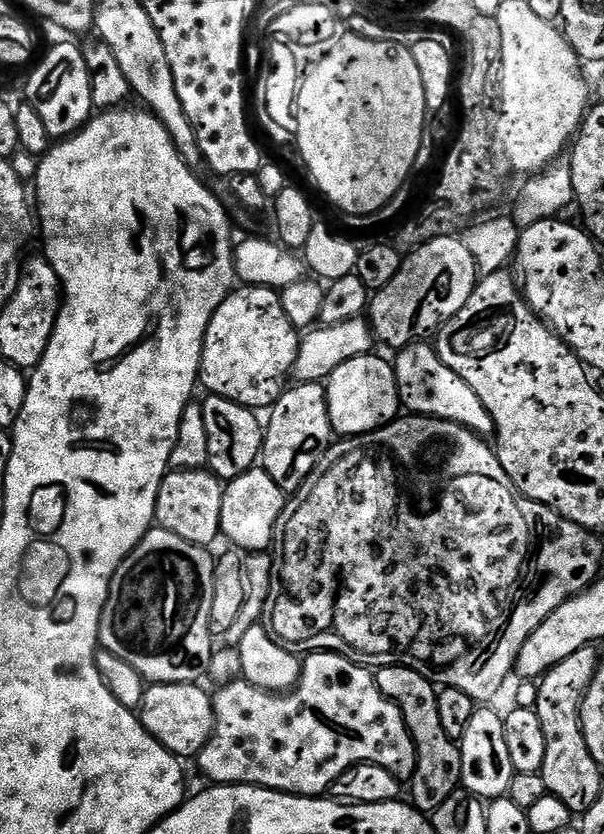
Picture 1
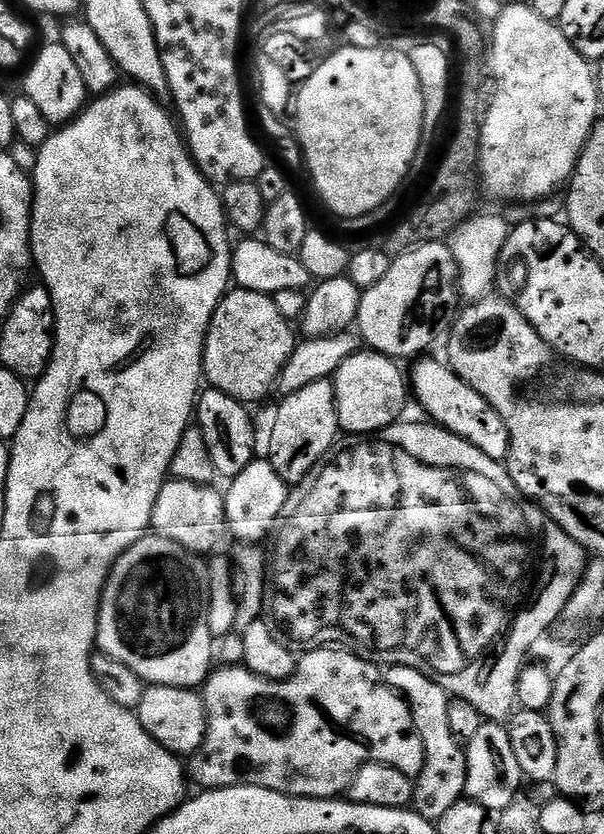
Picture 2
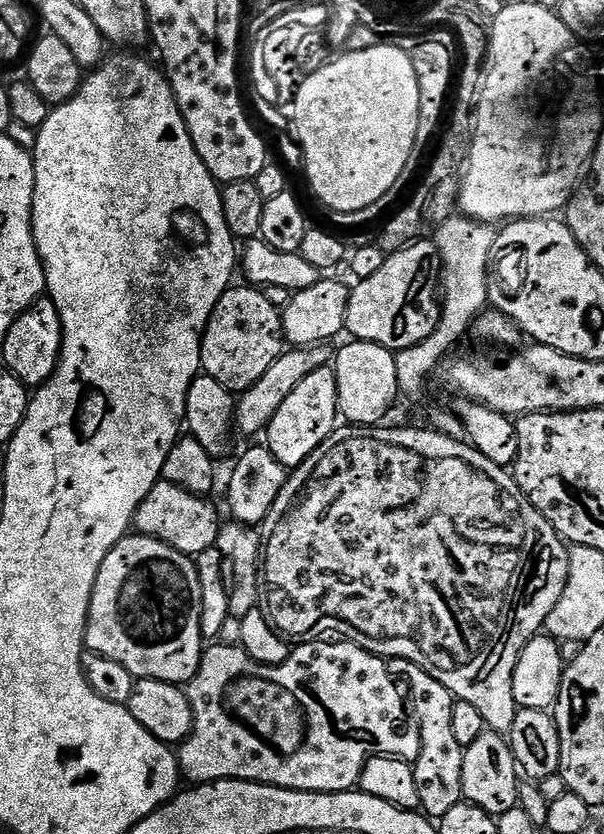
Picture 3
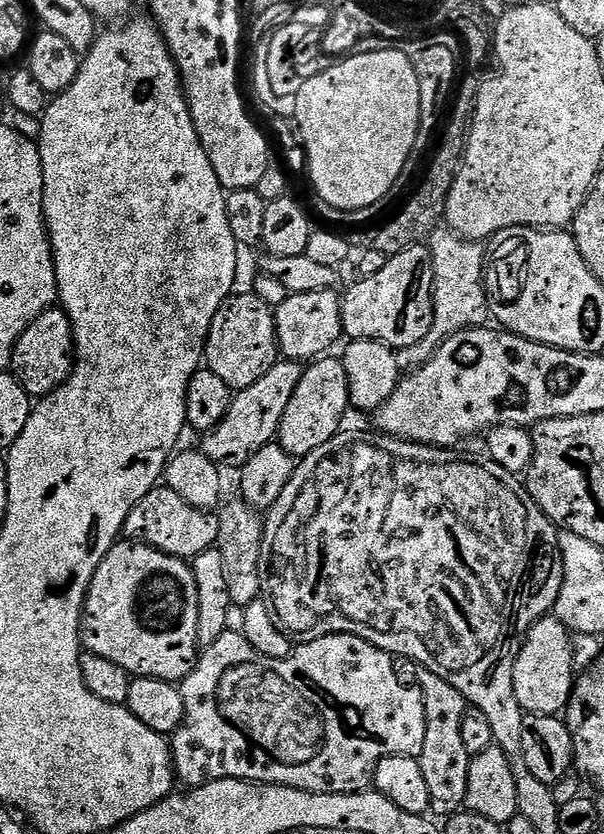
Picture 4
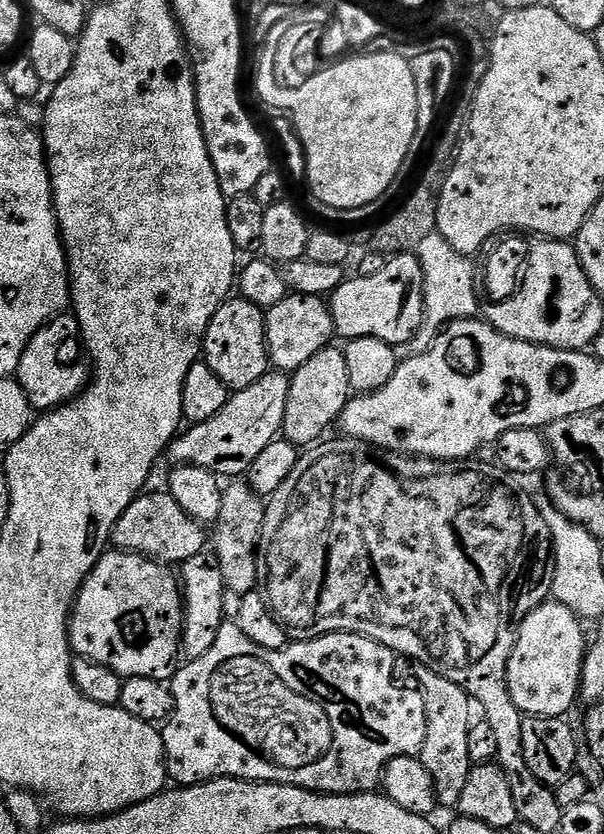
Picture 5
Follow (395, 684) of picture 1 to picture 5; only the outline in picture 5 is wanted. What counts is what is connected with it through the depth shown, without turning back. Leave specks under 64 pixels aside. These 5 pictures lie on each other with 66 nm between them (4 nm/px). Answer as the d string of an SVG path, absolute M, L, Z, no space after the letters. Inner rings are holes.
M413 663L412 676L417 680L419 691L424 693L426 702L426 742L422 746L419 760L426 770L430 770L430 778L434 778L436 803L441 809L455 809L462 798L462 790L466 790L466 778L470 778L474 765L470 762L470 726L474 723L472 697L458 686L458 682L450 678L442 678L434 674L425 664Z

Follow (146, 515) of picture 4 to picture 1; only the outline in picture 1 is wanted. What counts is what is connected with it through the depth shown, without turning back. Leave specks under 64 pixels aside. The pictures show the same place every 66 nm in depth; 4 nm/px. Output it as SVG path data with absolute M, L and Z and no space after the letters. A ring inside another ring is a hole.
M172 470L165 476L156 499L155 523L186 542L208 548L221 539L222 498L225 485L210 470Z

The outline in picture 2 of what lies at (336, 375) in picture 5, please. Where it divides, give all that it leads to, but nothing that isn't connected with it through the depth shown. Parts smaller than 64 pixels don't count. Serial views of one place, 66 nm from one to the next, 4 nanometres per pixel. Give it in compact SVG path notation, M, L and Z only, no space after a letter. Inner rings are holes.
M331 379L310 382L308 386L302 386L302 390L283 397L279 402L281 404L276 408L272 429L268 432L266 459L274 466L278 478L282 478L289 486L295 486L303 482L317 465L333 451L334 445L337 443L336 435L341 435L342 429L336 413L336 385Z

